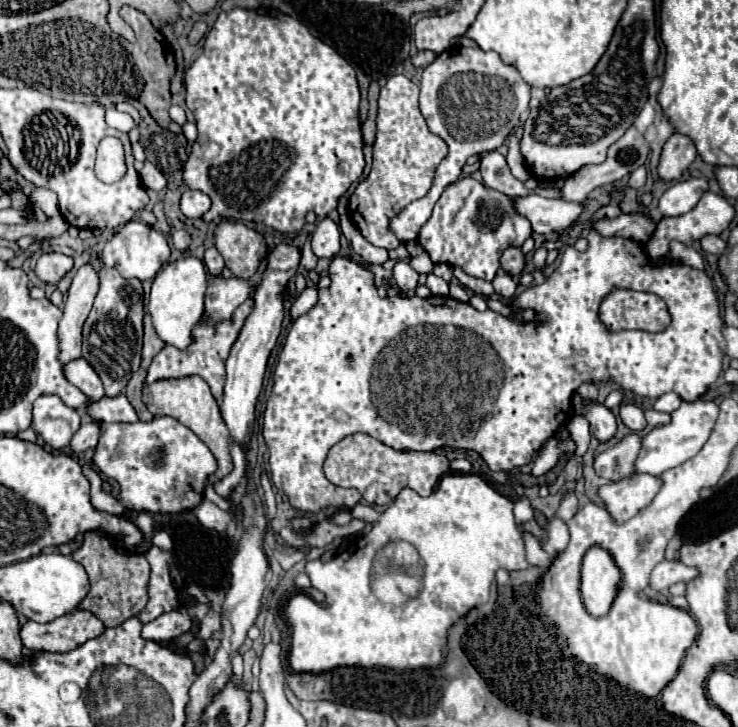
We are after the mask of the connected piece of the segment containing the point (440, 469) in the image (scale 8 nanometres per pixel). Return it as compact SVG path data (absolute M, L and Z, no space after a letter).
M351 434L337 442L325 460L325 476L341 488L357 488L367 504L389 504L405 488L413 488L419 496L429 496L435 484L449 472L449 460L439 452L407 452L385 446L369 434Z

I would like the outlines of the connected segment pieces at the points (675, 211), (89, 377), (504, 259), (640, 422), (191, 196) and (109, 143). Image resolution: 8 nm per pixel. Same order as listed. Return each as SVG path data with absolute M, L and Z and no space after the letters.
M689 178L685 182L677 182L671 188L665 190L665 194L659 200L659 212L665 218L671 216L681 216L685 212L689 212L699 198L703 196L703 192L707 192L707 180L705 178Z
M83 358L69 362L69 364L65 366L65 376L67 376L67 380L69 380L73 386L77 386L77 388L87 396L89 404L91 404L91 402L97 402L101 396L105 396L103 384L101 384L99 376L95 374L95 370L93 370Z
M507 248L501 256L501 268L511 276L521 274L525 268L525 254L521 252L521 248Z
M621 404L621 420L627 428L631 428L631 432L641 432L647 426L643 410L635 404Z
M187 190L181 196L181 212L187 218L201 218L211 208L211 200L207 194L199 190Z
M103 138L97 150L97 164L95 172L97 178L103 182L117 182L125 174L125 158L123 158L123 144L119 138Z

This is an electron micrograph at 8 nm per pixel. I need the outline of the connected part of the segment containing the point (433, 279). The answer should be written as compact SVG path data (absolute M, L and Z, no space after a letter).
M433 273L427 275L426 286L430 289L433 296L448 296L449 294L448 283Z

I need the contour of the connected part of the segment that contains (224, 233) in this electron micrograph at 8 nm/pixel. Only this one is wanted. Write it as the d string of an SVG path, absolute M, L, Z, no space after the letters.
M223 220L215 228L215 246L221 252L225 266L237 278L251 278L257 272L257 266L269 248L263 246L263 236L243 222Z

